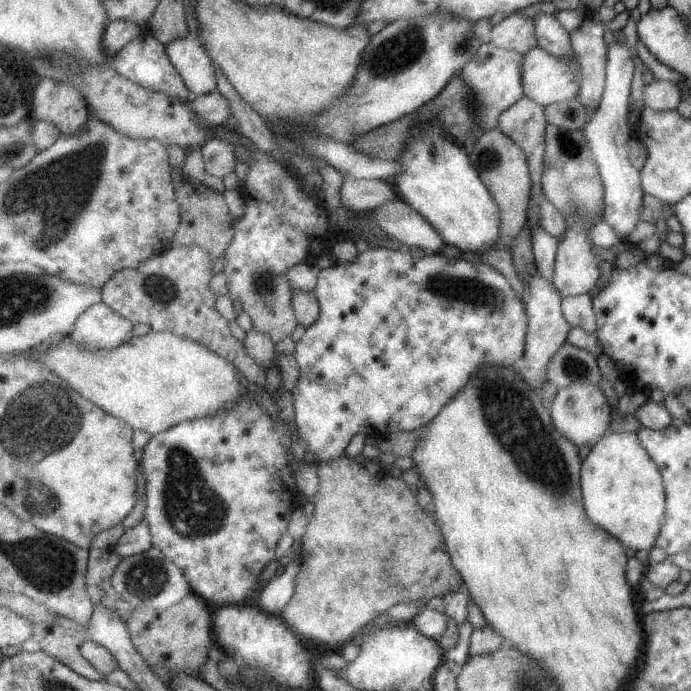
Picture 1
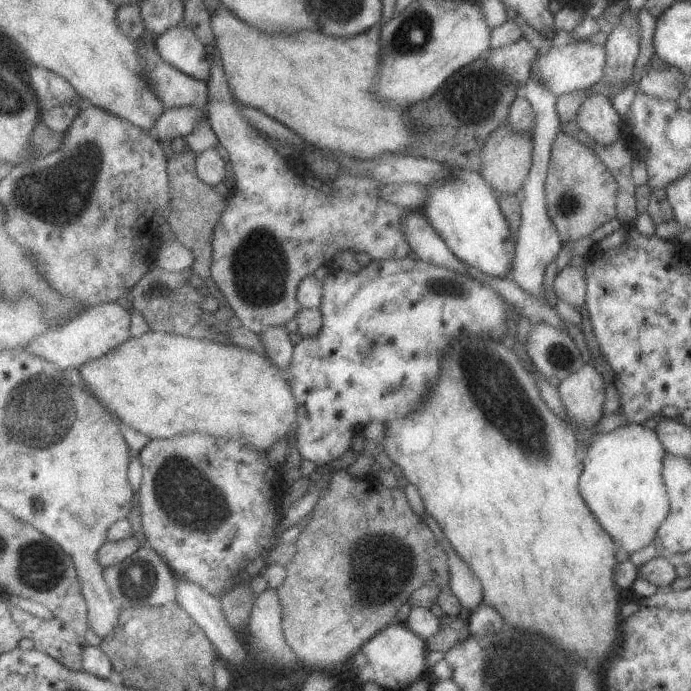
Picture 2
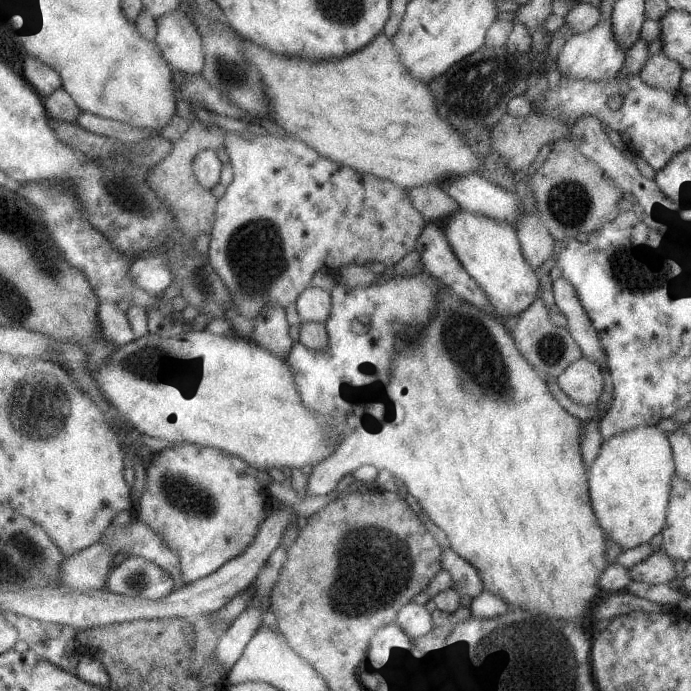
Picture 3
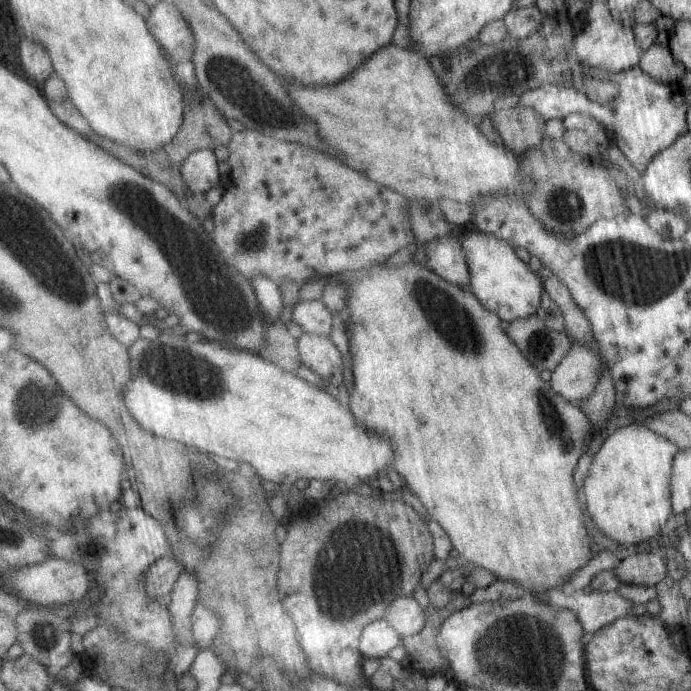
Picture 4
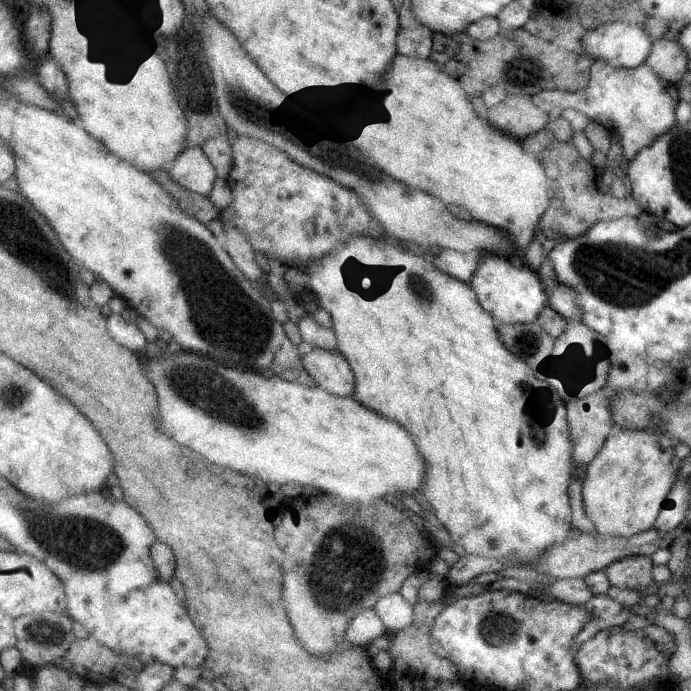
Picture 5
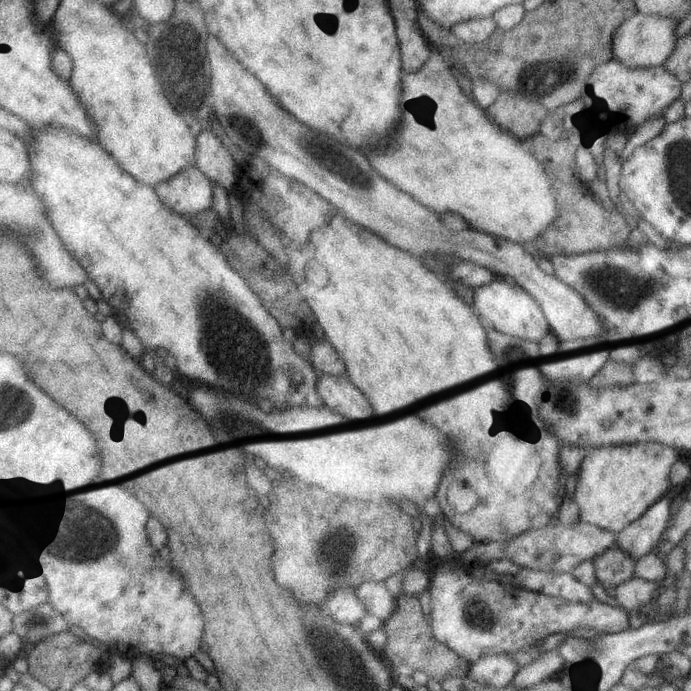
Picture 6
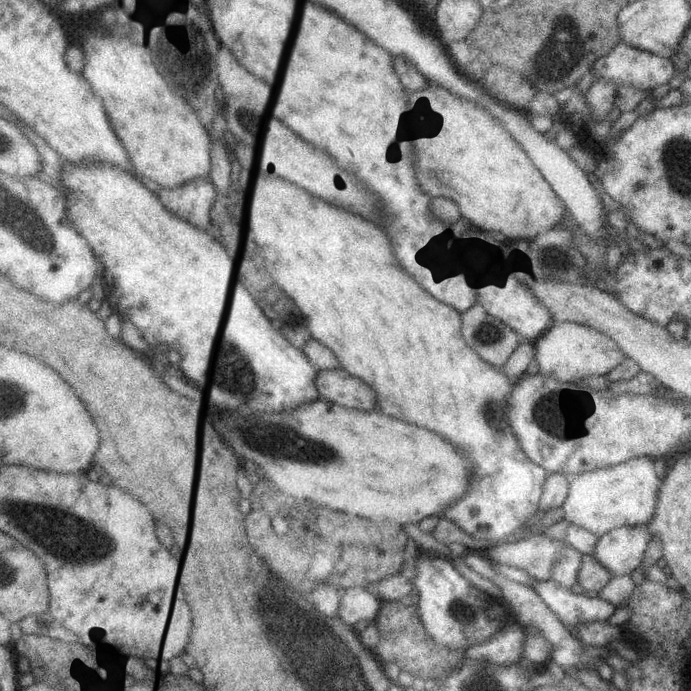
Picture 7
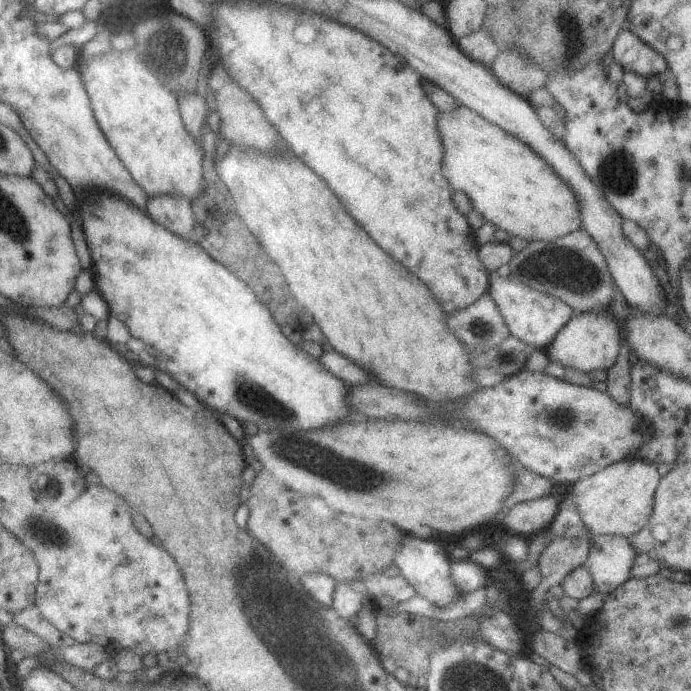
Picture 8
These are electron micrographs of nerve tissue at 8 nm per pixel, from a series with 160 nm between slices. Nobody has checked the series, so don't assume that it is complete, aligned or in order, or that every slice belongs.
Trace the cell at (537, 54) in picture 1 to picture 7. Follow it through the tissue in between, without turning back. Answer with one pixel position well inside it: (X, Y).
(655, 24)

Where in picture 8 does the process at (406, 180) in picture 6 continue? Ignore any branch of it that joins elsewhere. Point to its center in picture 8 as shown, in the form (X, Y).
(503, 178)

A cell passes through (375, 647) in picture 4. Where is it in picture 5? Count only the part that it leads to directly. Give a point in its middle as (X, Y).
(366, 627)

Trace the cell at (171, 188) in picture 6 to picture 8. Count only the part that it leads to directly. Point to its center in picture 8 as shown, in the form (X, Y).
(178, 214)

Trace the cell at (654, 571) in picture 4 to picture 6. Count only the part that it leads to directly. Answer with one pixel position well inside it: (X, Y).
(614, 567)

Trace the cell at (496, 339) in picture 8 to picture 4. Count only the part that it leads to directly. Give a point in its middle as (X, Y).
(545, 348)

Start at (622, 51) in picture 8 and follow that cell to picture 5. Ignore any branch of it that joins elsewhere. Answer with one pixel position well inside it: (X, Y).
(635, 105)

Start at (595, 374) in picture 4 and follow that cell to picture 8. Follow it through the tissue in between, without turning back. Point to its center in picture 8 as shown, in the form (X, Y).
(590, 342)

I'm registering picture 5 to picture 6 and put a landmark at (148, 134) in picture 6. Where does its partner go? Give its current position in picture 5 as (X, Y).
(147, 130)

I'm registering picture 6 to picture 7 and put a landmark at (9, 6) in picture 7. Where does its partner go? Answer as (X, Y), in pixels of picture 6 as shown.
(1, 5)

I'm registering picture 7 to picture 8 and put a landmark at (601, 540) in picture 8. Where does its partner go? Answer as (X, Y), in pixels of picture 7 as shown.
(597, 539)

